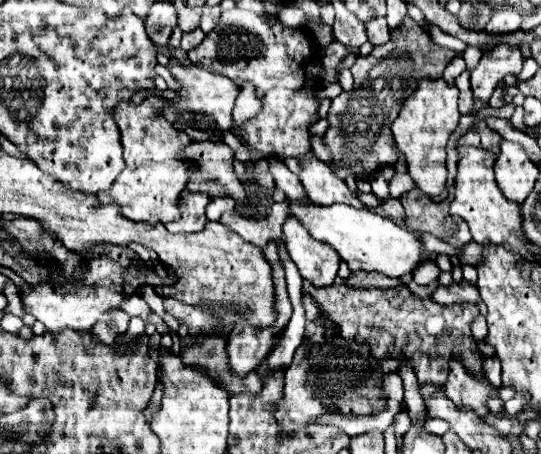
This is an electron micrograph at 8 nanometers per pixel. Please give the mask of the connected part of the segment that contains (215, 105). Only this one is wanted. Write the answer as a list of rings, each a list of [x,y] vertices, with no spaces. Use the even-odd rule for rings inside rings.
[[[172,67],[170,73],[182,81],[182,101],[188,101],[188,105],[182,105],[182,111],[186,113],[198,113],[198,115],[206,115],[210,117],[210,137],[190,137],[194,141],[220,141],[224,133],[232,131],[234,127],[234,119],[232,119],[232,109],[234,109],[234,101],[240,93],[240,87],[236,83],[232,83],[232,79],[222,77],[222,75],[214,75],[206,69],[186,69],[186,67]]]

